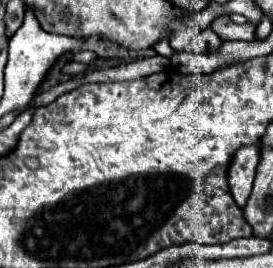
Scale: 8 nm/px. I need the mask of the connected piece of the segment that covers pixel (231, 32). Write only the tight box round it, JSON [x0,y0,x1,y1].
[212,16,254,40]

